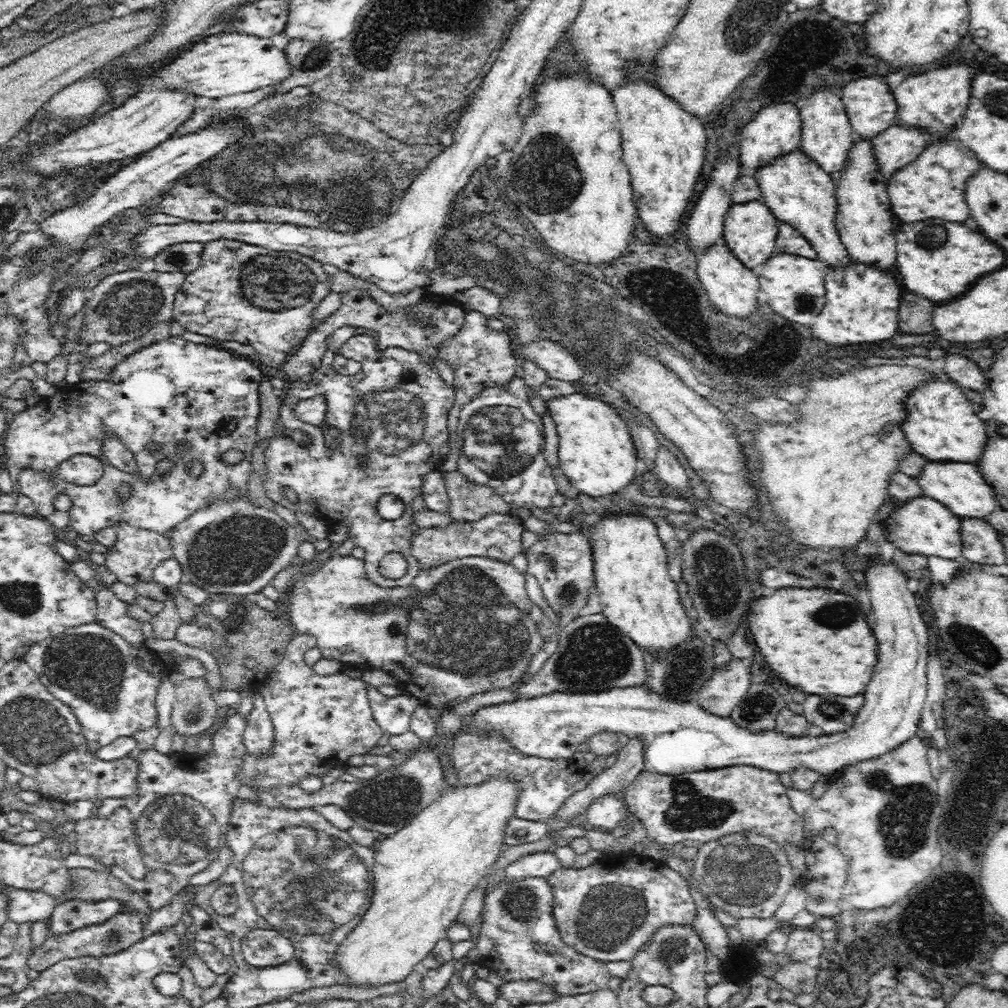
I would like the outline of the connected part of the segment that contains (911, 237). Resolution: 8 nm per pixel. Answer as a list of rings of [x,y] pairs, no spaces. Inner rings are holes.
[[[922,220],[916,224],[900,224],[896,230],[898,240],[898,272],[902,274],[908,290],[920,292],[930,300],[952,300],[960,296],[988,272],[1004,264],[1004,252],[980,232],[972,232],[962,224],[946,224],[942,220]],[[928,232],[928,234],[926,234]],[[930,232],[932,238],[930,238]]]

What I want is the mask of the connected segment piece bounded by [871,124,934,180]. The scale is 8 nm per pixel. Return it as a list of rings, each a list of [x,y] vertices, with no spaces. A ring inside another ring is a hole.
[[[899,124],[893,125],[871,139],[878,172],[888,180],[898,168],[904,168],[906,162],[914,160],[922,152],[922,148],[926,148],[930,142],[934,140],[930,140],[930,136],[922,136],[922,132],[918,130],[900,127]]]

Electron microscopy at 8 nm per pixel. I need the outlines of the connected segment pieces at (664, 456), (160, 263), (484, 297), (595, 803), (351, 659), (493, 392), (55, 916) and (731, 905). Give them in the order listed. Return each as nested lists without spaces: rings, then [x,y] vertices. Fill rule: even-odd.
[[[658,448],[656,462],[654,462],[654,474],[662,482],[666,482],[676,496],[691,500],[688,475],[677,462],[676,457],[666,448]]]
[[[182,242],[168,246],[153,260],[158,272],[192,272],[201,263],[205,244],[202,242]]]
[[[476,285],[475,287],[457,291],[452,295],[455,305],[453,309],[459,309],[468,314],[469,312],[481,312],[491,317],[499,314],[500,300],[497,294],[488,289]]]
[[[605,794],[598,800],[593,800],[585,815],[592,825],[601,826],[608,832],[618,827],[620,820],[631,819],[625,801],[615,794]]]
[[[332,552],[330,557],[322,562],[321,568],[317,572],[307,574],[293,586],[292,590],[288,590],[284,600],[288,608],[289,621],[292,623],[295,632],[308,633],[314,636],[317,639],[317,647],[321,651],[323,658],[333,659],[338,661],[338,663],[351,663],[355,666],[376,667],[377,669],[384,670],[384,672],[392,673],[407,694],[413,694],[415,697],[418,697],[420,703],[436,709],[442,712],[442,714],[452,710],[452,706],[462,704],[464,700],[468,700],[473,694],[506,688],[510,684],[523,681],[526,670],[530,668],[532,658],[539,651],[542,651],[545,644],[537,624],[530,617],[530,610],[534,605],[525,590],[525,576],[518,572],[512,563],[484,556],[457,558],[436,568],[432,567],[428,570],[421,570],[414,577],[414,581],[410,586],[381,588],[367,580],[362,559],[355,558],[352,555],[341,556],[336,552]]]
[[[514,376],[511,382],[503,386],[486,388],[472,402],[468,402],[468,404],[462,407],[462,410],[459,412],[459,422],[457,424],[458,433],[462,436],[464,427],[468,423],[470,416],[476,414],[480,408],[499,405],[518,408],[524,415],[524,418],[536,423],[537,427],[542,431],[542,417],[538,416],[529,405],[528,399],[531,395],[529,393],[530,391],[528,391],[528,387],[526,387],[523,378],[516,376]]]
[[[68,899],[58,902],[50,916],[52,933],[67,933],[86,925],[102,923],[119,912],[120,900]]]
[[[735,832],[703,843],[691,866],[709,902],[736,918],[774,917],[790,888],[798,883],[784,847],[765,833]]]

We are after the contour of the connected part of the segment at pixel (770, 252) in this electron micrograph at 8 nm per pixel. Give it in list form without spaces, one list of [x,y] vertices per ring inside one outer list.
[[[752,200],[746,204],[733,203],[725,214],[723,239],[731,254],[737,256],[746,268],[757,271],[774,255],[778,236],[778,220],[763,200]]]

